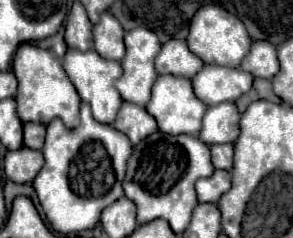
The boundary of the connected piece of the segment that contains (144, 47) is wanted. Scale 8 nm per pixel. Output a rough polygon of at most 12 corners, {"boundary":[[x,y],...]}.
{"boundary":[[148,28],[124,36],[116,92],[146,106],[156,80],[158,36]]}

